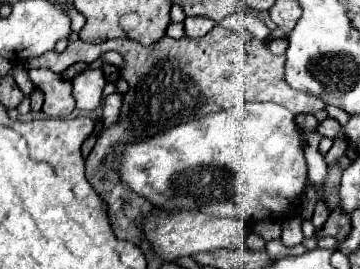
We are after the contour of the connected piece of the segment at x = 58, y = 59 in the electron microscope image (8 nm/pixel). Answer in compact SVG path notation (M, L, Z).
M222 26L212 28L202 38L160 38L154 46L142 46L130 38L116 38L102 44L84 44L78 39L69 42L62 53L48 51L38 58L26 60L26 68L52 68L55 73L62 73L77 62L92 63L103 53L116 51L124 56L126 66L122 68L122 78L130 84L128 94L124 96L124 106L120 112L118 124L106 128L96 146L92 148L86 160L86 178L92 188L100 194L100 198L108 204L110 222L114 226L114 234L122 240L134 242L136 246L144 246L140 238L140 222L152 210L152 204L140 196L126 196L128 190L122 186L118 178L118 162L120 156L114 154L114 146L118 142L136 142L148 136L170 128L178 120L198 118L198 114L210 114L216 110L226 110L236 102L276 102L288 108L292 114L316 114L324 108L320 98L314 98L306 92L292 90L284 80L284 56L276 56L268 50L268 46L256 40L250 32L232 32Z

